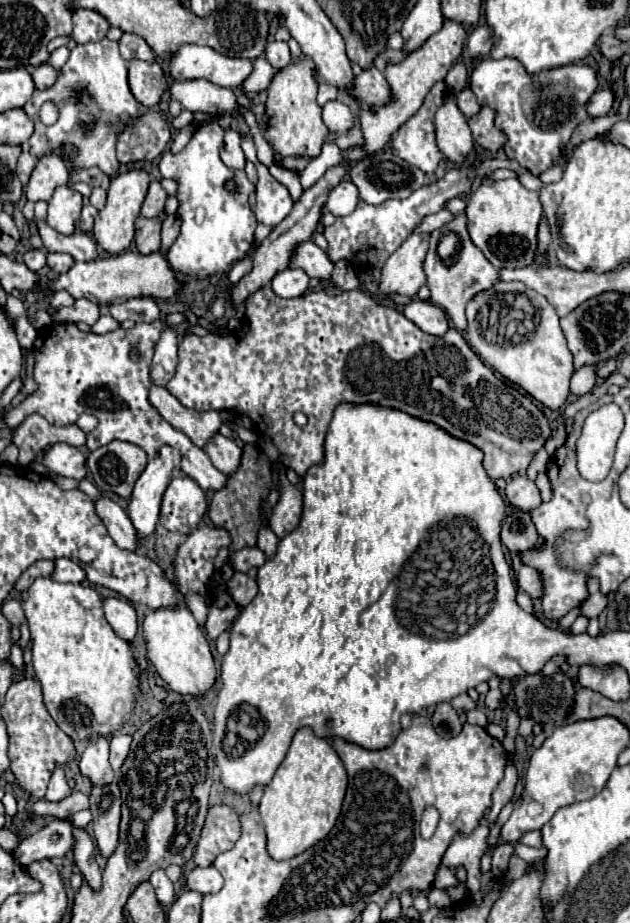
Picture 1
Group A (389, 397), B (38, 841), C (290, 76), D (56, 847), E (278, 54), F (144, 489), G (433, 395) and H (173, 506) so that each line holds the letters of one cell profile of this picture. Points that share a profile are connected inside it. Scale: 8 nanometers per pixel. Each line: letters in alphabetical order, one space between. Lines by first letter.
A G
B D
C
E
F
H

